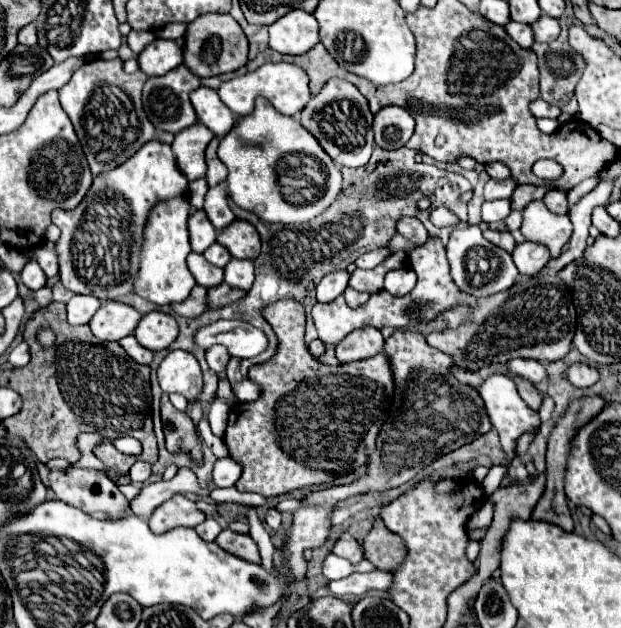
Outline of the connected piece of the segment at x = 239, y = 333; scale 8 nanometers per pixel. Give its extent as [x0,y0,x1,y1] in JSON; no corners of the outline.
[194,320,268,358]

